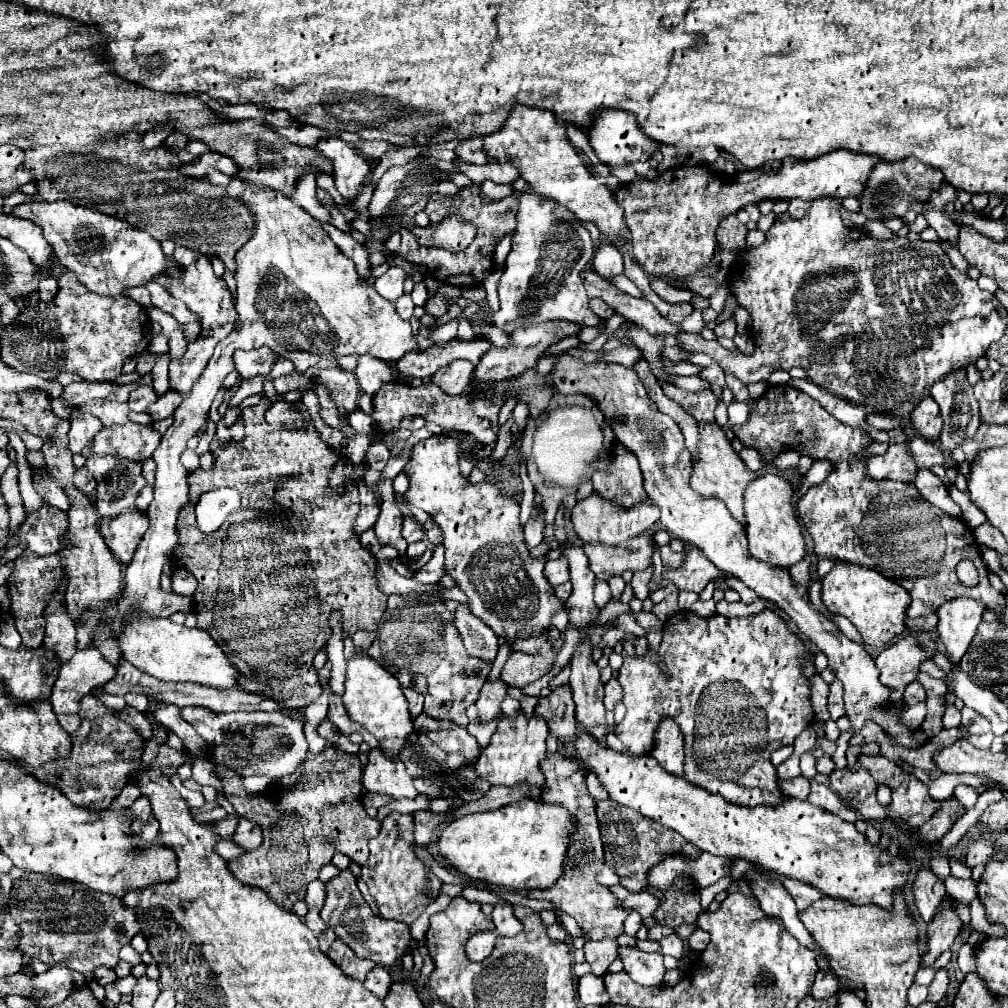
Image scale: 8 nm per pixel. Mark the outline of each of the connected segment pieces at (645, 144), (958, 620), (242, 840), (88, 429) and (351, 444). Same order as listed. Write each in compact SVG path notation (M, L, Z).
M618 109L594 111L590 125L586 127L584 133L588 135L590 147L594 149L596 157L610 167L626 165L626 163L634 163L634 161L646 161L650 157L650 153L654 151L654 143L638 127L636 117L626 113L626 111L618 111Z
M966 597L952 599L938 609L936 631L952 663L958 663L966 653L972 637L976 635L976 627L980 625L984 609L986 607L982 607L982 603Z
M240 819L232 841L244 847L246 851L256 849L262 843L262 827L256 823L250 823L250 819Z
M74 411L72 417L72 427L68 431L68 449L72 451L72 455L82 453L84 447L88 447L94 439L94 435L102 429L100 419L92 417L92 415L82 415L78 411Z
M358 433L352 439L348 439L348 449L346 449L346 457L352 461L354 469L362 467L366 463L366 449L368 449L370 441L366 433Z

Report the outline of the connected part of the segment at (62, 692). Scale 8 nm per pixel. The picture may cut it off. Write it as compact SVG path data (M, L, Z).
M90 643L74 653L74 657L60 667L52 687L50 703L56 713L78 713L78 701L94 687L106 685L120 665L108 663L100 649Z

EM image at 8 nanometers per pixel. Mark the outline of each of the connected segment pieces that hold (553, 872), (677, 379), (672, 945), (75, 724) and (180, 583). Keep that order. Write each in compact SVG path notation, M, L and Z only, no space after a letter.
M526 797L502 809L466 815L448 823L436 849L456 871L470 879L526 893L530 889L548 889L556 883L572 831L574 821L566 809Z
M698 375L686 377L686 376L675 376L672 378L674 385L676 385L680 389L684 389L686 391L700 391L709 387L706 381L702 381L698 377Z
M676 933L664 937L664 939L660 941L660 945L662 945L662 951L660 951L662 955L672 955L672 957L676 957L676 959L682 957L684 943L682 943L682 939L680 939Z
M78 714L73 715L58 715L57 719L62 725L63 729L68 733L71 734L72 732L76 731L81 723L81 718Z
M186 569L184 571L176 571L172 575L172 589L178 595L188 595L190 597L196 591L196 577L192 573L188 573Z

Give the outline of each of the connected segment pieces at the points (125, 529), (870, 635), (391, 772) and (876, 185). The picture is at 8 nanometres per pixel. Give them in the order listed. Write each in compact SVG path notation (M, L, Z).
M126 509L118 517L100 519L100 533L112 551L112 555L126 567L142 541L142 535L148 531L146 515L138 509Z
M836 563L822 579L822 601L832 613L848 617L850 623L860 631L866 645L884 647L904 631L910 595L902 585L886 579L884 575L878 575L874 569L866 569L854 563Z
M372 749L368 759L370 761L362 773L362 785L366 791L384 793L392 799L414 799L418 795L414 781L406 773L406 767L400 759L386 759L378 749Z
M880 159L866 181L866 187L860 201L860 213L866 215L866 219L892 219L892 217L904 217L904 213L910 209L914 201L926 201L934 189L940 187L940 181L944 181L942 171L934 167L926 167L926 163L918 159L902 159L896 163L886 163Z

